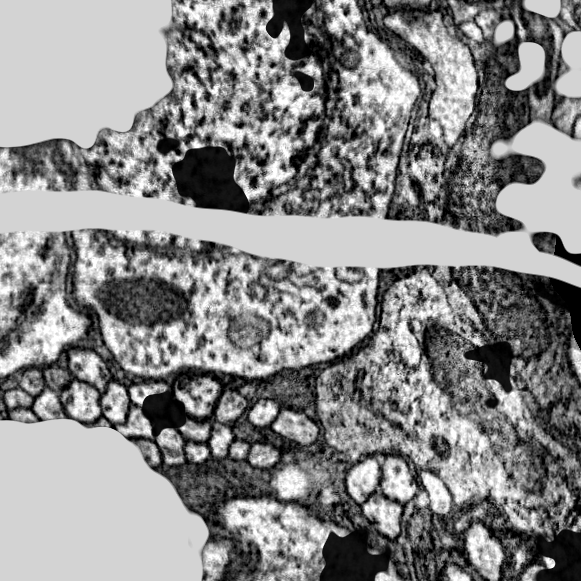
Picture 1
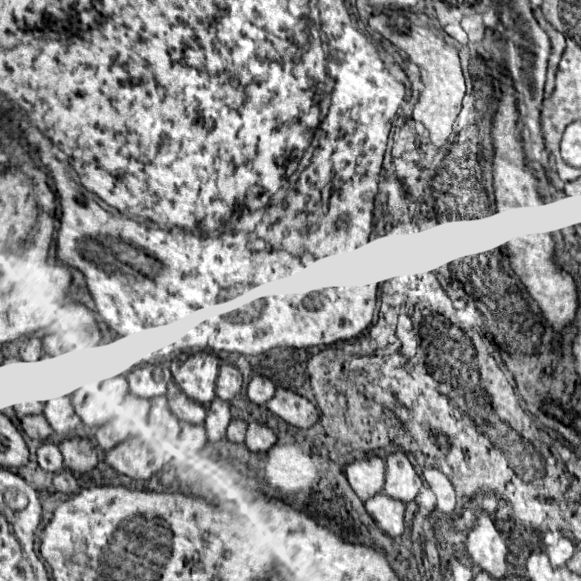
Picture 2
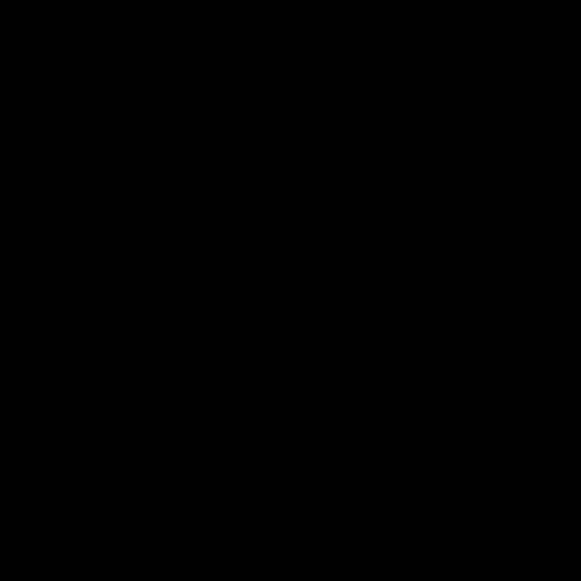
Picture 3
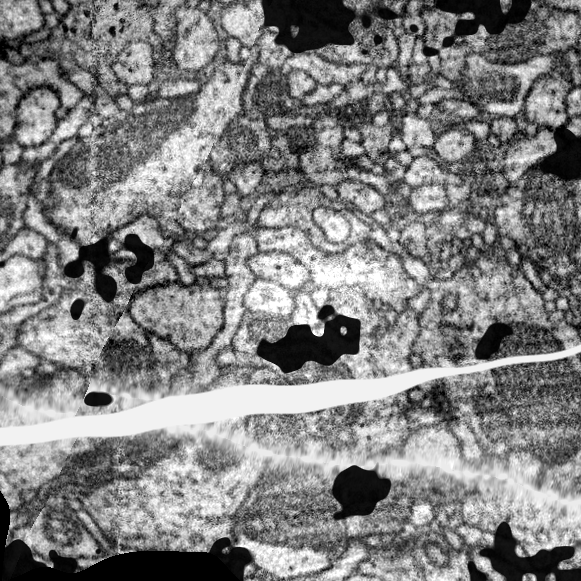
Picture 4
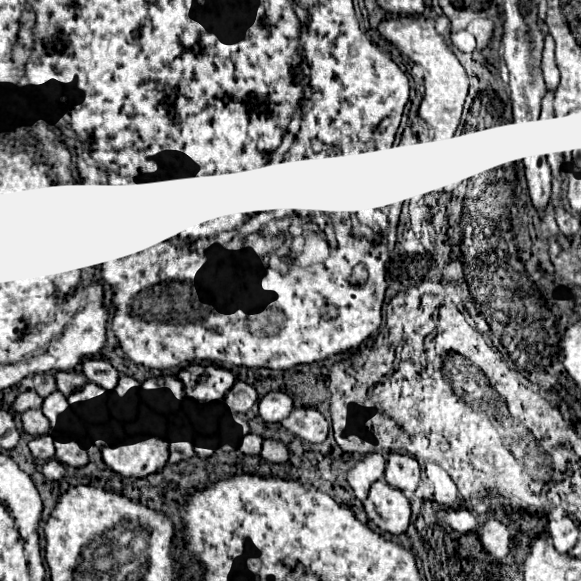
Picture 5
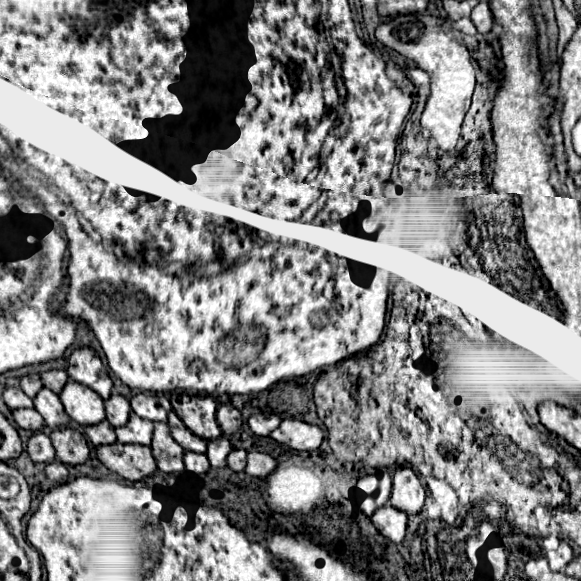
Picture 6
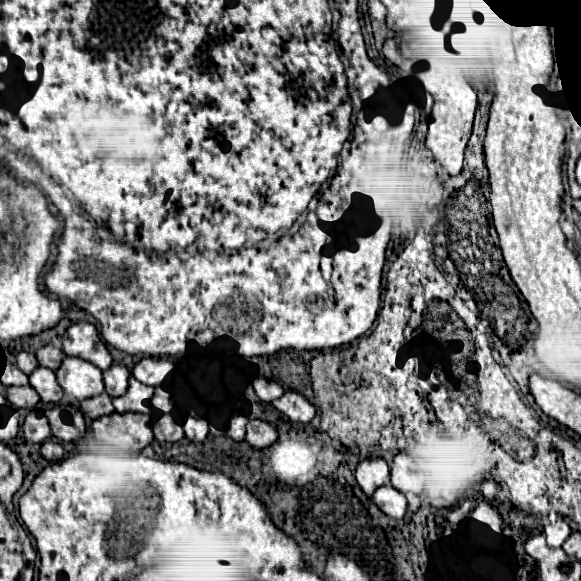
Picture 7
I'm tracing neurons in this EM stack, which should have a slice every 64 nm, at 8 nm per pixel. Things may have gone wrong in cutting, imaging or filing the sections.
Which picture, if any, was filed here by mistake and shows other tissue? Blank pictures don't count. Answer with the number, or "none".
4

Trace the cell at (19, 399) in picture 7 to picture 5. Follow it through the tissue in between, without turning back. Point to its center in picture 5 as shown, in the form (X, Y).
(36, 424)

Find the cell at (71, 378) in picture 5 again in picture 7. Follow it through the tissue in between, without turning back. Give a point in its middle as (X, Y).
(48, 357)

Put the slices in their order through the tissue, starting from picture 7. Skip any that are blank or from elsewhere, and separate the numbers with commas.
7, 6, 2, 1, 5

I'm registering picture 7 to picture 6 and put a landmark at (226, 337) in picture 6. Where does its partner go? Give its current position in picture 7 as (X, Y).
(229, 301)

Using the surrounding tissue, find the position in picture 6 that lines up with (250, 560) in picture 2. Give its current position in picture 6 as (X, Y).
(240, 570)

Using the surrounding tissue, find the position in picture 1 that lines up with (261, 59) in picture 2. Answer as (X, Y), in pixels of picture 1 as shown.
(271, 67)

